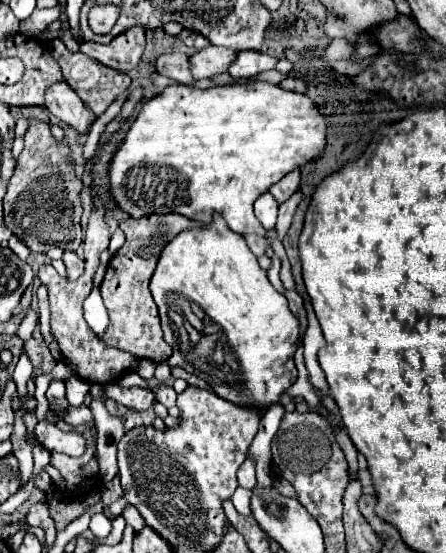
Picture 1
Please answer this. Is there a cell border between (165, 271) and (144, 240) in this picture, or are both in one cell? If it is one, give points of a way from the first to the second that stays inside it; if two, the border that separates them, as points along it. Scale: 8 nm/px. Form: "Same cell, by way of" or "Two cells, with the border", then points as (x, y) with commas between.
Two cells, with the border (161, 326), (158, 307), (149, 287), (159, 255), (163, 247), (166, 247), (167, 243), (170, 243), (175, 238), (175, 235), (193, 227), (201, 227)

